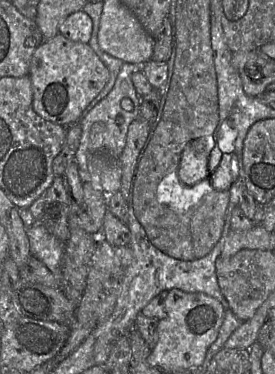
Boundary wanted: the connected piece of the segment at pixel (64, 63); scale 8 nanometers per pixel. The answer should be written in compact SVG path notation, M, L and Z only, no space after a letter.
M59 33L36 49L31 58L29 77L34 111L47 121L71 126L79 123L84 110L103 90L110 72L89 44L74 42Z

